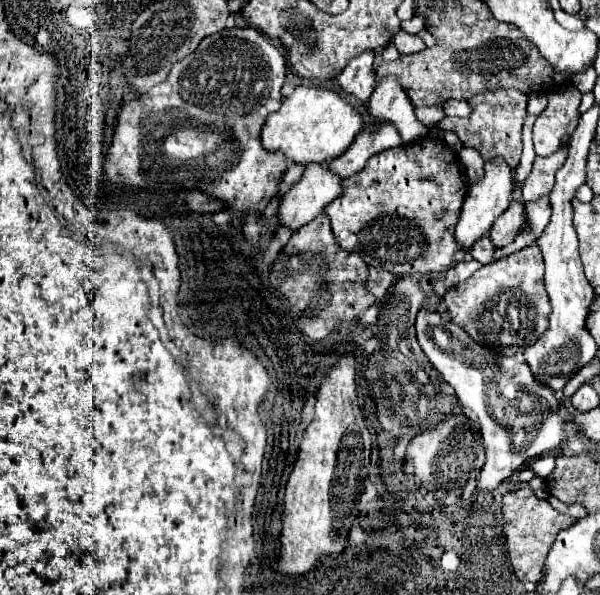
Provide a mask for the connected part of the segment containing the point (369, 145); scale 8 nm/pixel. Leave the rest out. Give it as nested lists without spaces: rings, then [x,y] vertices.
[[[390,122],[370,124],[366,132],[360,132],[356,136],[356,140],[348,146],[348,150],[342,156],[332,160],[330,168],[334,168],[334,172],[338,172],[340,176],[348,178],[360,172],[370,156],[396,146],[402,146],[402,138],[396,132],[394,124]]]

